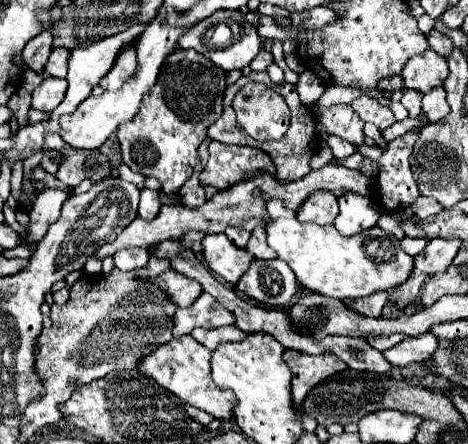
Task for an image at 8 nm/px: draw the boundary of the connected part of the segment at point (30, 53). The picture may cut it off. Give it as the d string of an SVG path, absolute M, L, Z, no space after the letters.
M42 31L34 39L30 39L30 43L24 47L22 61L26 63L28 69L40 73L44 69L46 61L48 61L50 51L52 51L52 33L50 31Z

